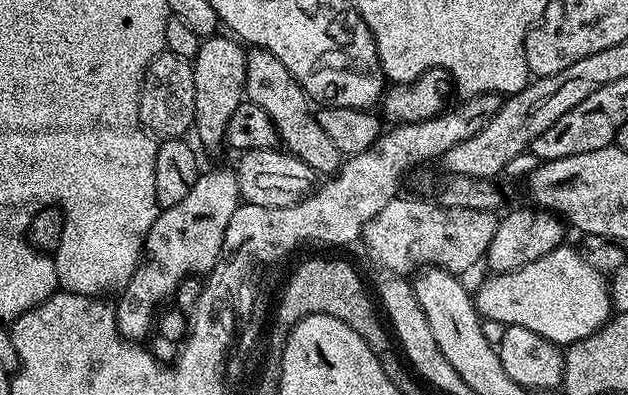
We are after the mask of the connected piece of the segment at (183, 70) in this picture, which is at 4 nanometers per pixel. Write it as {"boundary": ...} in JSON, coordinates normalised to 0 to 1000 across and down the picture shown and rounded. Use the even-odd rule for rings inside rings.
{"boundary":[[[264,129],[253,134],[240,157],[228,192],[228,215],[221,223],[221,314],[253,352],[291,347],[311,314],[311,223],[307,220],[306,157],[288,149]]]}

